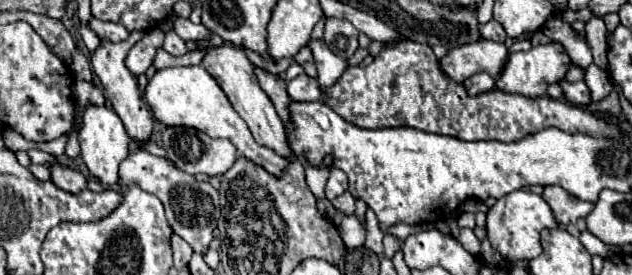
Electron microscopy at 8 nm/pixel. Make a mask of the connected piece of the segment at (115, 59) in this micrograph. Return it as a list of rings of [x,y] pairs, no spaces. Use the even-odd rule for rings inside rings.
[[[135,30],[130,33],[127,40],[119,42],[119,44],[105,44],[103,42],[101,48],[97,48],[91,54],[91,66],[93,66],[93,72],[99,76],[103,88],[105,88],[105,98],[111,102],[111,108],[123,120],[125,132],[127,132],[127,136],[133,142],[137,142],[137,148],[145,148],[145,144],[151,140],[151,134],[153,134],[153,116],[149,112],[149,108],[145,106],[145,102],[141,100],[135,76],[125,68],[125,56],[127,56],[130,48],[141,40],[143,34],[143,31]]]

